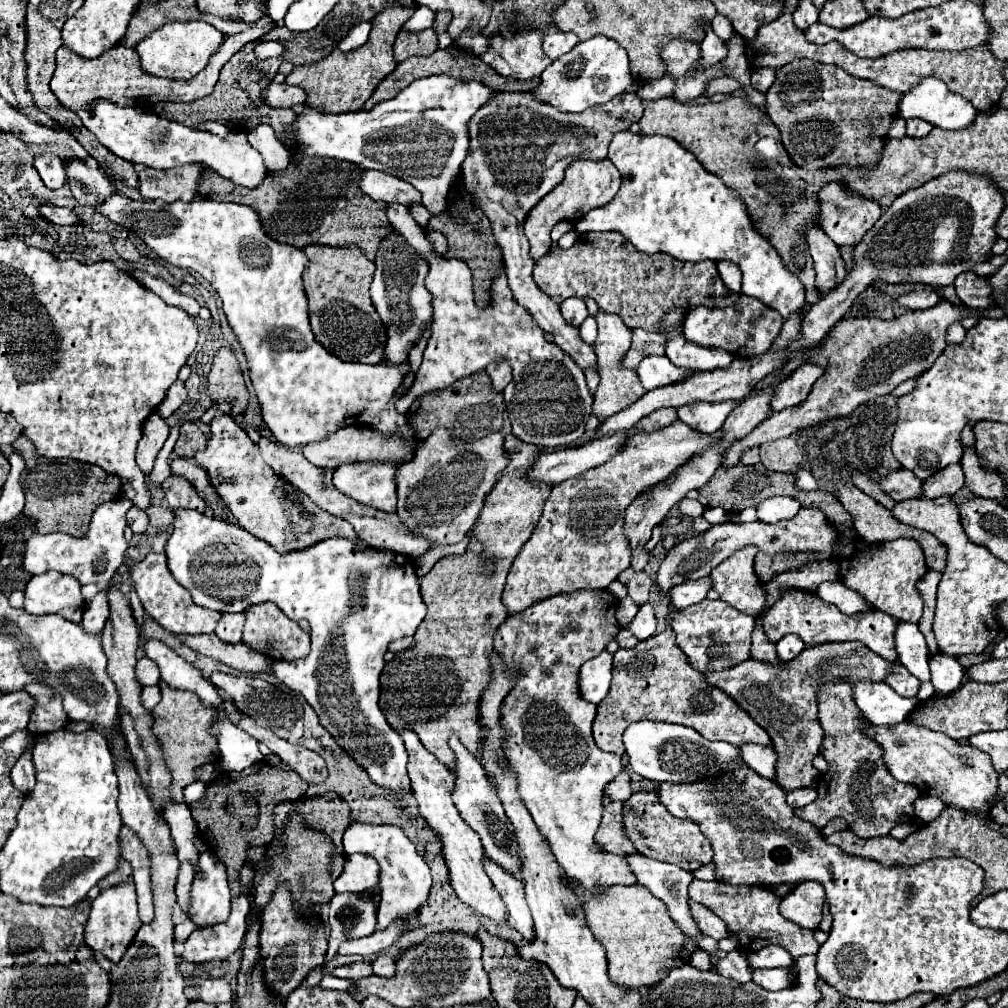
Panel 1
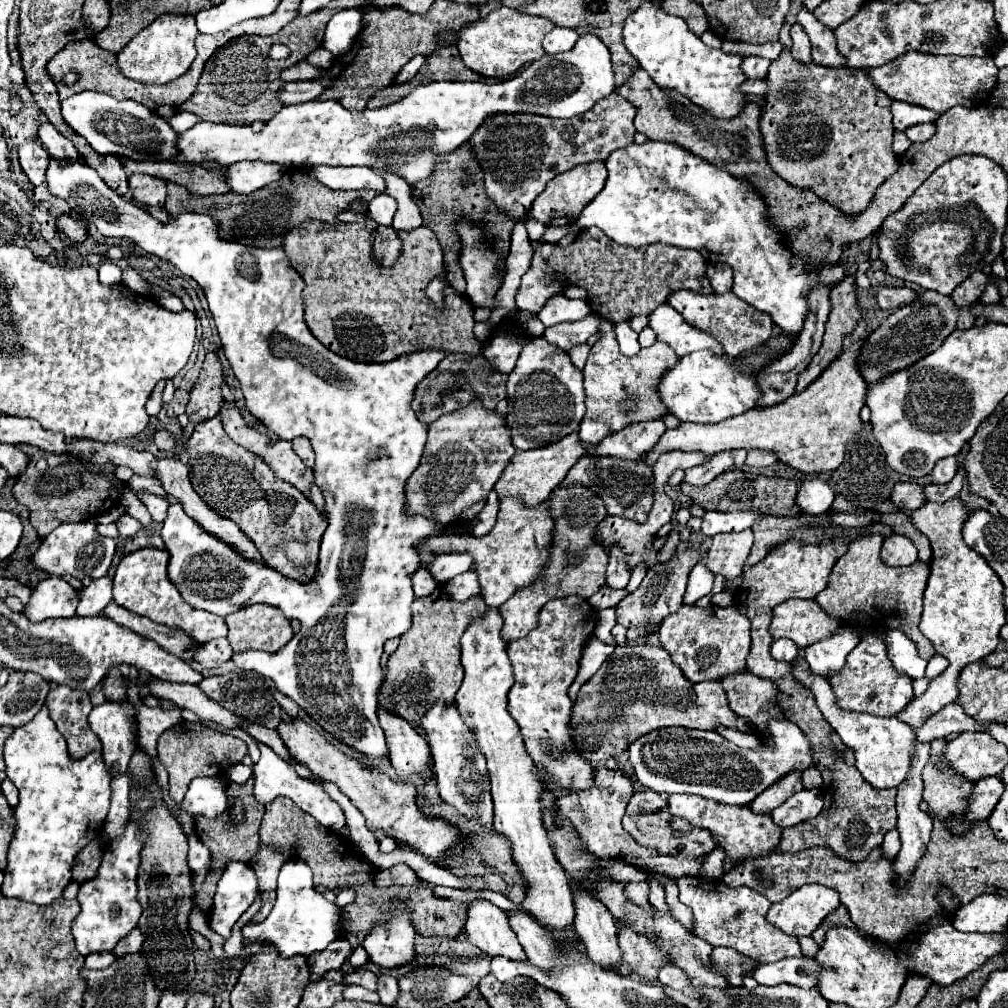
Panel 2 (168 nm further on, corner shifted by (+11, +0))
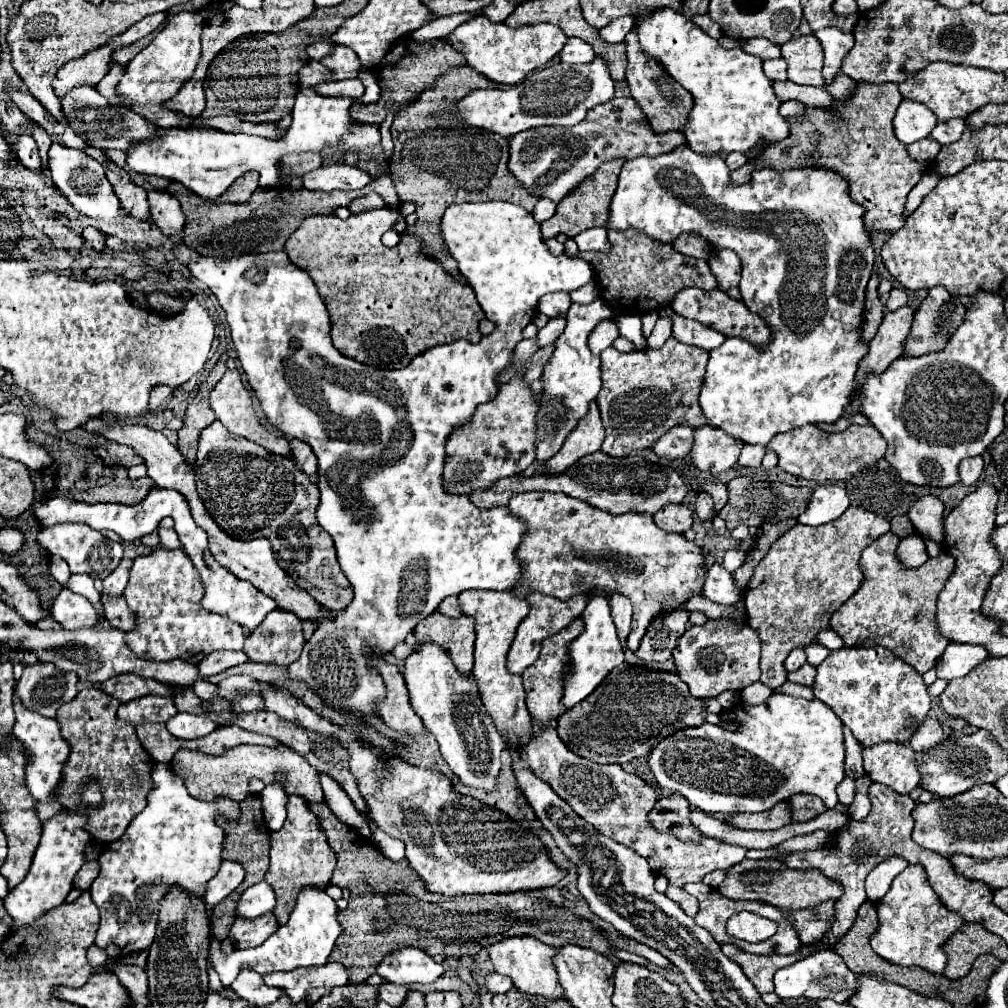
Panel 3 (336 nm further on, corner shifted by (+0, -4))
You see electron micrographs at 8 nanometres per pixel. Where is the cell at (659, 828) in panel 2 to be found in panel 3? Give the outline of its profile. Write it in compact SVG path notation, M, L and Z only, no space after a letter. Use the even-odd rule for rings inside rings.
M670 794L656 802L654 810L650 812L652 826L660 832L672 832L680 840L696 840L698 828L692 826L690 818L690 804L682 794Z

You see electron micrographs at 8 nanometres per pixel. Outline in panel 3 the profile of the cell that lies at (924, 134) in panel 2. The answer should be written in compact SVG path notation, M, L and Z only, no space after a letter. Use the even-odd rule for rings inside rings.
M954 118L954 120L948 120L948 122L940 122L940 124L932 130L930 136L932 136L936 142L940 142L942 146L946 146L946 144L952 144L952 142L960 140L964 128L966 128L966 120Z

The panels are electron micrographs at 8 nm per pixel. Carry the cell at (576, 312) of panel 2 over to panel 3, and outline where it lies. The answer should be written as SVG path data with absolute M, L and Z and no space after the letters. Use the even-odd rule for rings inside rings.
M552 292L552 294L544 294L538 300L538 310L546 316L558 316L558 314L566 314L568 308L572 306L570 296L566 292Z

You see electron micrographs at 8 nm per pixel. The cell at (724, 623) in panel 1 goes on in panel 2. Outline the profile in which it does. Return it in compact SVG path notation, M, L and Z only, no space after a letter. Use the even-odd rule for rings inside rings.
M681 606L677 614L669 614L659 628L661 646L671 654L671 660L683 670L691 682L719 680L727 674L745 670L745 658L749 654L751 624L735 606Z

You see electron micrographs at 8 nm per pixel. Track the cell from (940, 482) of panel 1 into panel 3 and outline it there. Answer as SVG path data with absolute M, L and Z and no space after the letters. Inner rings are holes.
M974 456L974 458L966 458L964 462L960 462L960 478L962 478L962 484L966 486L972 486L976 484L976 480L980 478L984 470L984 460L982 456Z

